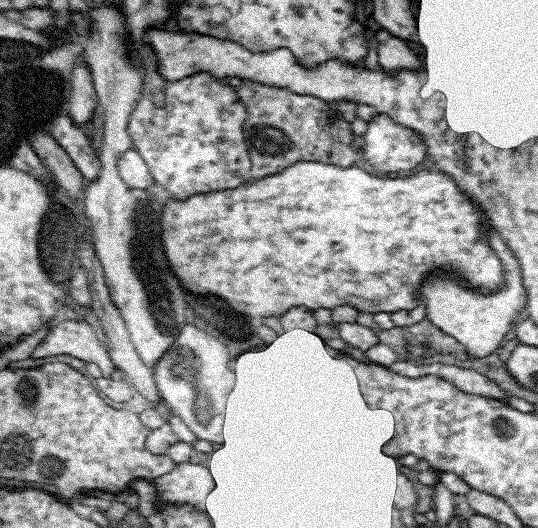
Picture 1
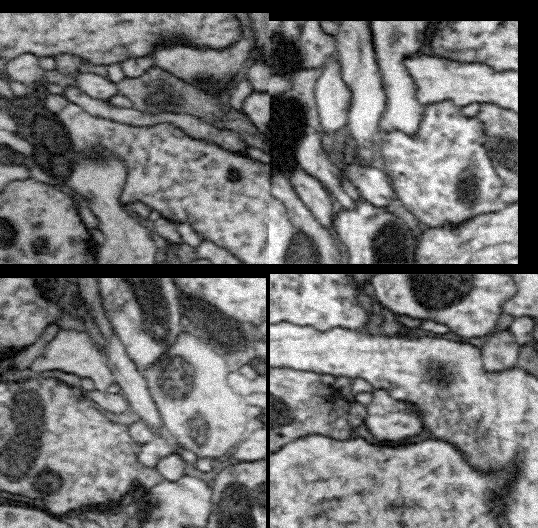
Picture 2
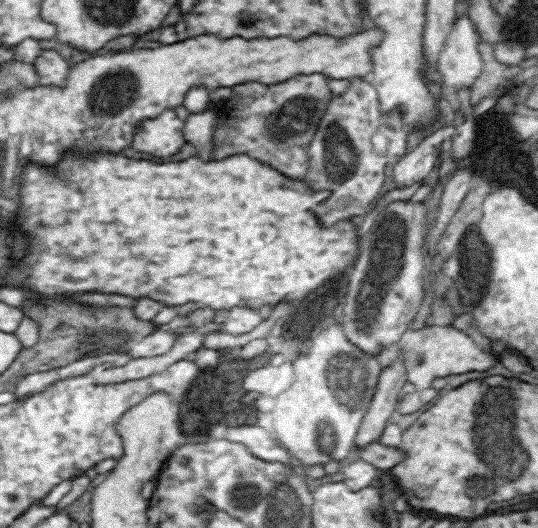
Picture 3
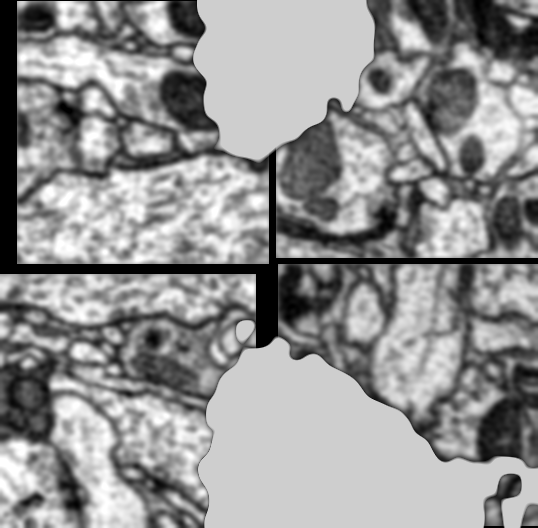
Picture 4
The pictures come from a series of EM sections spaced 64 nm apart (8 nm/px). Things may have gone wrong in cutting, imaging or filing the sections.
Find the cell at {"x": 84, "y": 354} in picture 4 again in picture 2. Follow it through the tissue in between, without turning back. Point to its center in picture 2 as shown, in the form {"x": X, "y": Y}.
{"x": 95, "y": 86}

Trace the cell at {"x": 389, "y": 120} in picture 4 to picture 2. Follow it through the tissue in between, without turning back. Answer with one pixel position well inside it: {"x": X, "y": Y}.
{"x": 114, "y": 403}

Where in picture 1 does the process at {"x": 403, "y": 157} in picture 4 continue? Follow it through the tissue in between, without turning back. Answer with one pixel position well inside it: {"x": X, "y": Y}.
{"x": 149, "y": 418}

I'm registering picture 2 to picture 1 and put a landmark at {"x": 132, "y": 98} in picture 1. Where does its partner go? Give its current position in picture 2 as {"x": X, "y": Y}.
{"x": 380, "y": 119}

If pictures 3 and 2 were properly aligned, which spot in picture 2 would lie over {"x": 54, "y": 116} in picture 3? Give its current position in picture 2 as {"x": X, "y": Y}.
{"x": 497, "y": 394}

